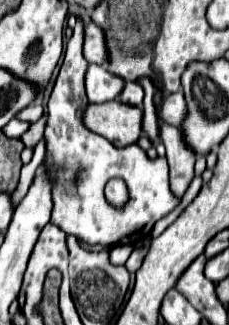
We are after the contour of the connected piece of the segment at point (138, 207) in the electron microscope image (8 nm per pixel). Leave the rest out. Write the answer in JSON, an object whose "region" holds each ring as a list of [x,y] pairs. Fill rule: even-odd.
{"region":[[[78,17],[74,33],[68,39],[62,69],[48,101],[48,125],[46,125],[46,165],[54,181],[54,209],[52,223],[64,233],[76,235],[90,245],[134,245],[150,235],[154,223],[180,205],[170,189],[168,163],[164,157],[148,159],[146,151],[136,143],[130,147],[114,147],[102,135],[90,131],[82,115],[88,107],[84,89],[84,77],[88,63],[82,53],[84,47],[84,21]],[[112,177],[122,177],[128,187],[128,201],[122,207],[114,207],[104,197],[104,185]]]}

